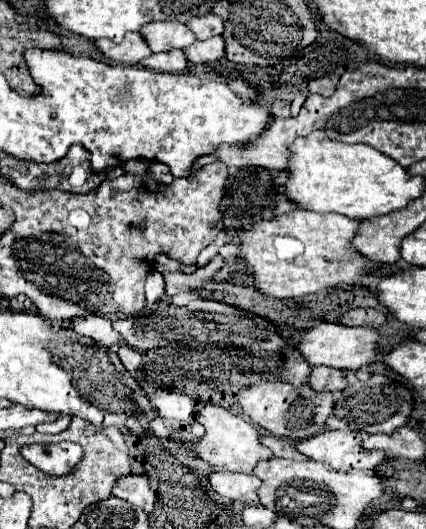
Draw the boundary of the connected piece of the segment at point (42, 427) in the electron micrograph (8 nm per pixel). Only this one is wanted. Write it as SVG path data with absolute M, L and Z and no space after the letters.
M61 414L61 416L59 416L55 422L51 422L51 424L39 424L39 426L37 426L37 432L57 434L57 432L63 432L63 430L67 430L69 422L71 422L71 418L69 418L67 414Z

